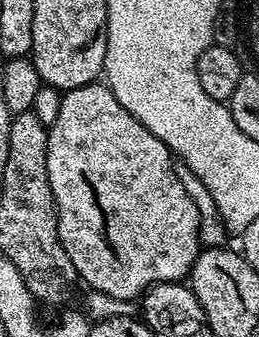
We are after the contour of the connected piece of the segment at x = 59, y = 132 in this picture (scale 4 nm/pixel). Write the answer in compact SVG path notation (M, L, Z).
M95 82L71 88L63 95L60 114L56 122L48 125L48 182L52 186L54 204L58 207L60 242L68 258L72 258L72 266L76 266L83 285L88 284L86 286L91 289L103 291L113 298L137 301L154 284L172 284L185 281L189 277L200 251L196 202L192 202L188 190L184 190L180 182L176 160L170 149L164 142L160 142L160 138L156 138L156 134L152 134L152 130L148 130L148 126L144 126L133 114L124 110L124 106L120 106L120 102L110 93L105 83Z

